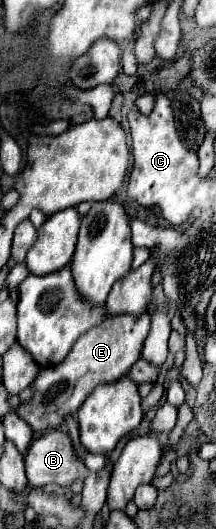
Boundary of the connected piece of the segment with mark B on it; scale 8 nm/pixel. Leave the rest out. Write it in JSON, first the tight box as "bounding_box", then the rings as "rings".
{"bounding_box":[26,429,88,487],"rings":[[[54,429],[32,441],[26,459],[26,473],[32,487],[42,487],[46,483],[68,487],[74,479],[84,479],[88,469],[82,457],[78,457],[68,433]]]}

